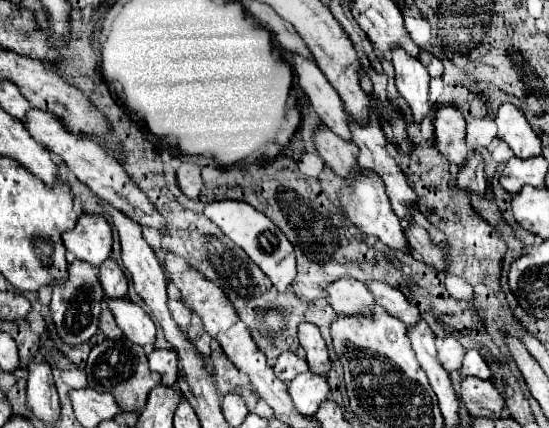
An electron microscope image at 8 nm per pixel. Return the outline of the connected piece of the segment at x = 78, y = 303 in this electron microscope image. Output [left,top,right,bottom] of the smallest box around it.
[49,261,103,345]

